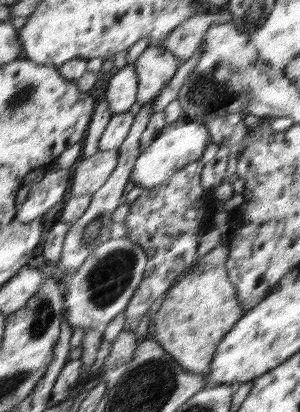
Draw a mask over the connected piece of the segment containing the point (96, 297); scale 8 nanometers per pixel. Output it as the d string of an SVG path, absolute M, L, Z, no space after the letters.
M129 237L111 239L98 247L79 271L61 278L66 293L67 317L72 328L84 327L86 333L99 329L105 333L111 321L131 306L145 279L149 260L147 250Z

